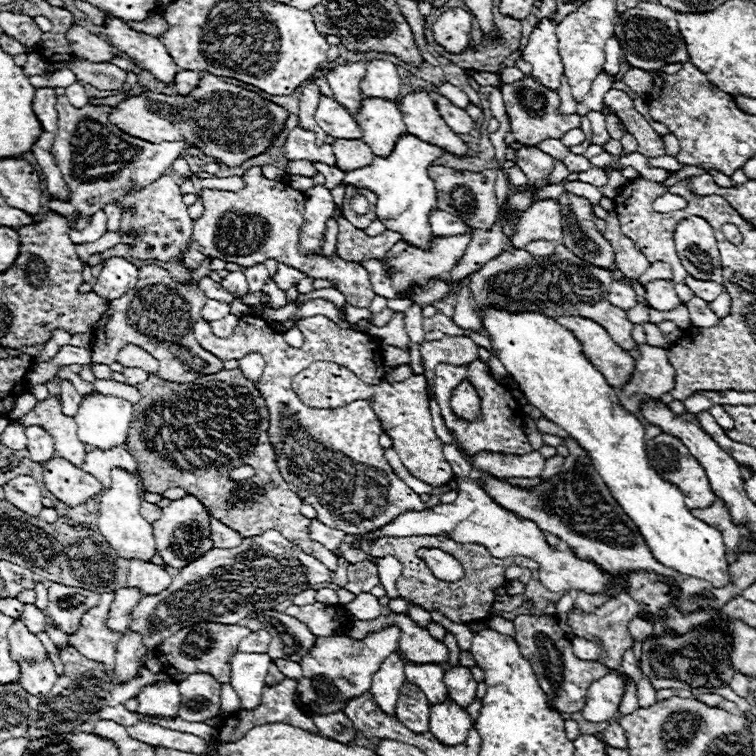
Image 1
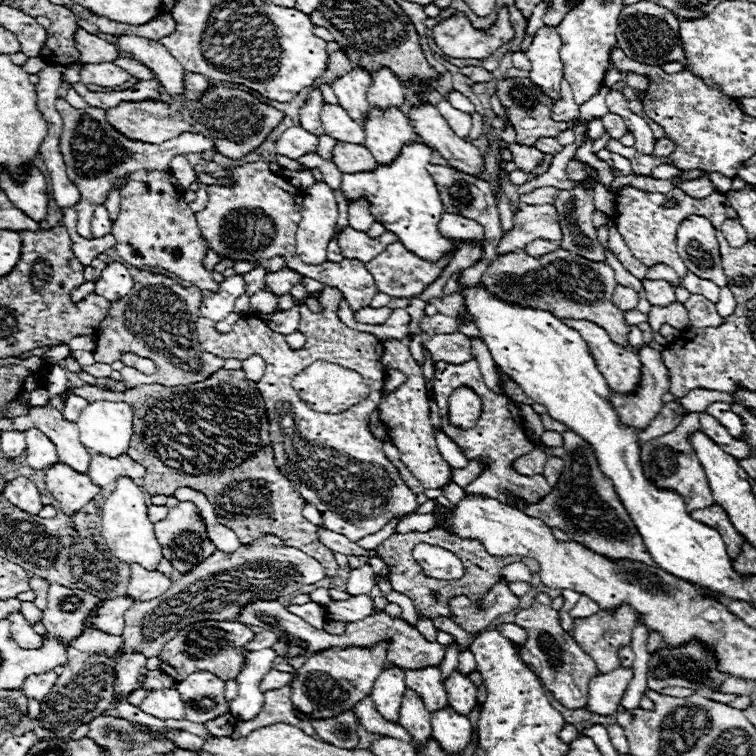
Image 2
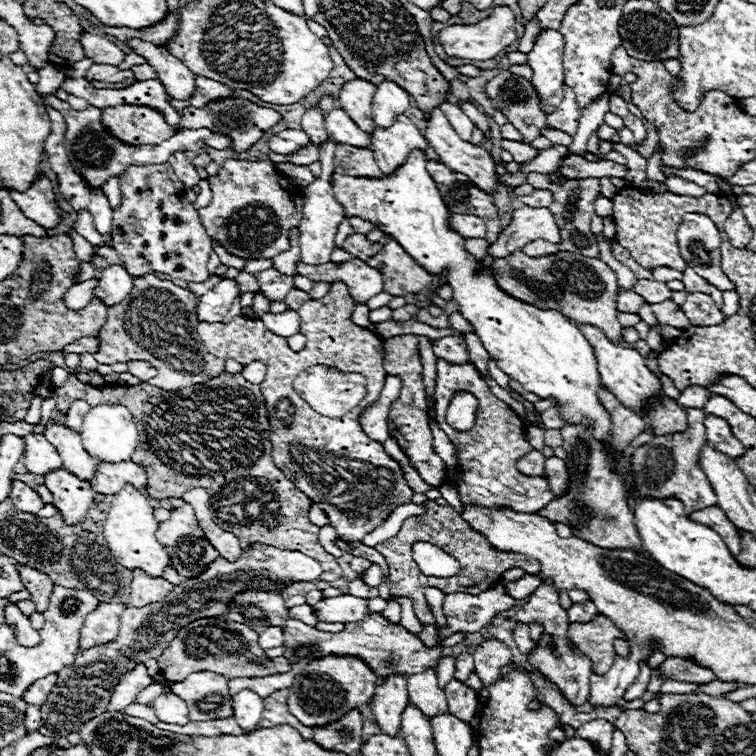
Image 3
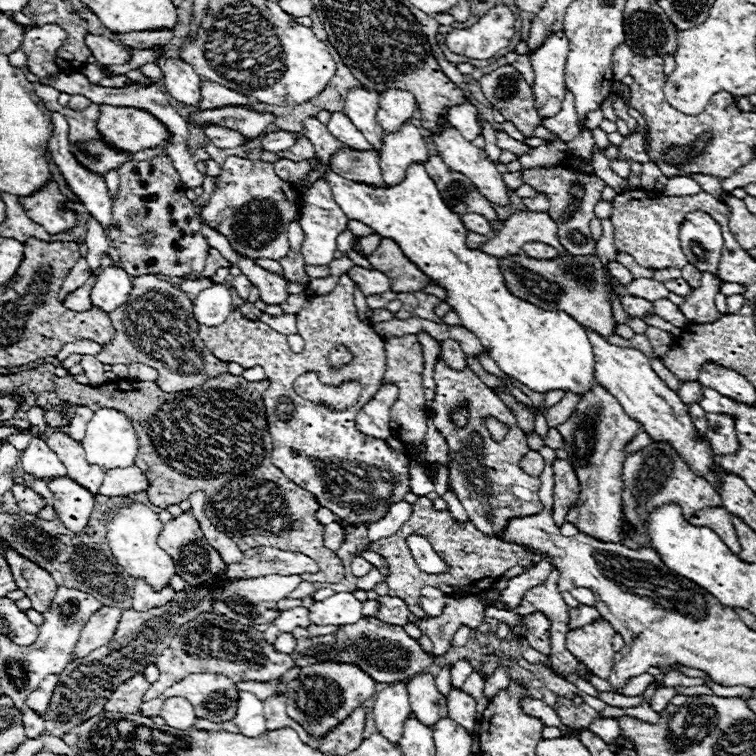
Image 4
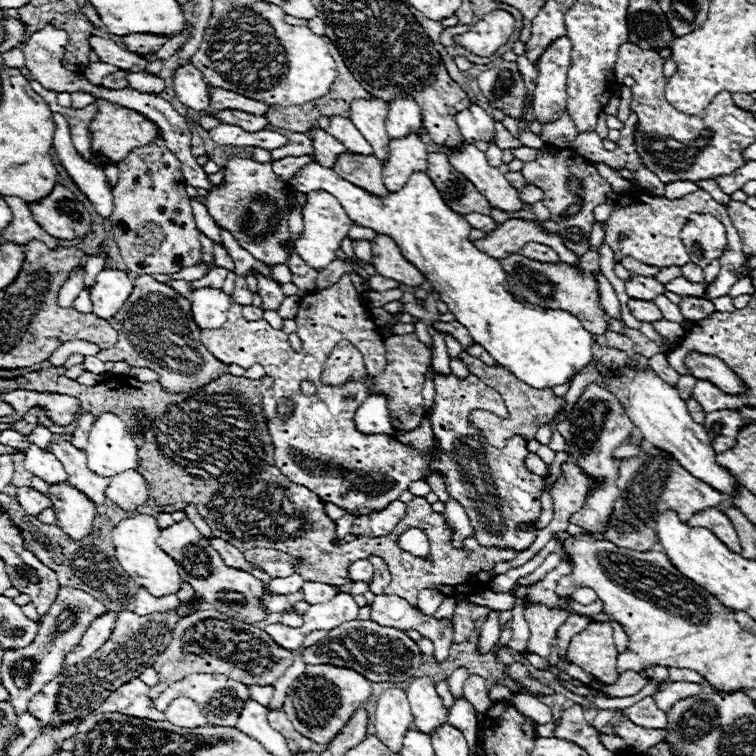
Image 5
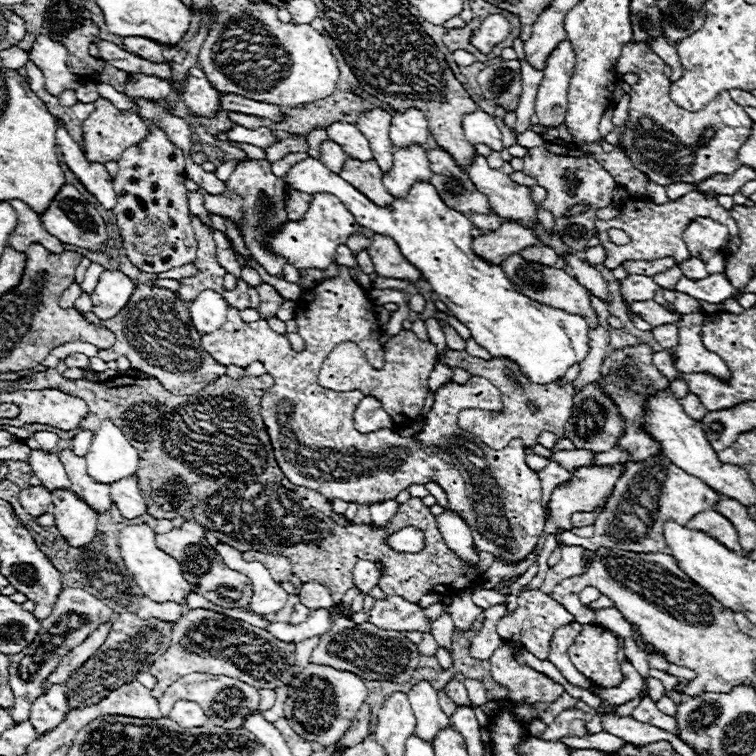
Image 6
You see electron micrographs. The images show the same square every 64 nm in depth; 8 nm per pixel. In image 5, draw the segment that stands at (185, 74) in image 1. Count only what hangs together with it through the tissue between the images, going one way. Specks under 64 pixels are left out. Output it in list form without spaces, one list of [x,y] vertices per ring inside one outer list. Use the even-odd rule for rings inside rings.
[[[210,86],[210,110],[242,110],[248,114],[264,116],[268,112],[268,104],[240,96],[236,92],[228,92],[222,88]]]

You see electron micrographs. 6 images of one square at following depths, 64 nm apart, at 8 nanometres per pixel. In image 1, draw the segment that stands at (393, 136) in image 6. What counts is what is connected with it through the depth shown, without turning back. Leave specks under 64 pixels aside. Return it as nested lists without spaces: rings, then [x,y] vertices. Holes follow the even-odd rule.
[[[374,58],[368,62],[368,74],[362,80],[362,92],[366,98],[382,98],[382,100],[400,100],[400,78],[396,64],[390,60]]]

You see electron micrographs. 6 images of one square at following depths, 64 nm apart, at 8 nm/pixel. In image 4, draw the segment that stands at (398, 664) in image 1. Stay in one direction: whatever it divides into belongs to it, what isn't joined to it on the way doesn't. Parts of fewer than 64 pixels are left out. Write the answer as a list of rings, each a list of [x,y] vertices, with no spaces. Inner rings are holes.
[[[396,682],[390,688],[384,688],[376,696],[374,722],[376,722],[378,732],[392,744],[400,744],[404,722],[410,714],[412,712],[410,712],[408,694],[406,694],[406,686],[402,682]]]

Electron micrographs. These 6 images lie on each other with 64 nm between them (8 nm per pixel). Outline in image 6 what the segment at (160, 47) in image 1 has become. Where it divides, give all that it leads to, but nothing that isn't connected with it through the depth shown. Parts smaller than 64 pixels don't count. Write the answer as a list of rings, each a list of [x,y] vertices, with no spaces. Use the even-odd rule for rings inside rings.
[[[192,68],[186,88],[182,92],[184,104],[200,118],[214,118],[220,114],[220,92],[212,88],[200,68]]]

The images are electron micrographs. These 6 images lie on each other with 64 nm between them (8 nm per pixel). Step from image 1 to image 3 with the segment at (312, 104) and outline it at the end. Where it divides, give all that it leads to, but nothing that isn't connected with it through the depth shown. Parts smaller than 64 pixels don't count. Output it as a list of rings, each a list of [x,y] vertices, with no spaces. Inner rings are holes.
[[[312,108],[312,110],[308,110],[302,116],[302,130],[308,136],[312,136],[312,144],[314,146],[320,146],[320,144],[324,144],[330,138],[328,132],[326,132],[326,128],[324,128],[324,118],[322,118],[322,114],[320,114],[318,108]]]

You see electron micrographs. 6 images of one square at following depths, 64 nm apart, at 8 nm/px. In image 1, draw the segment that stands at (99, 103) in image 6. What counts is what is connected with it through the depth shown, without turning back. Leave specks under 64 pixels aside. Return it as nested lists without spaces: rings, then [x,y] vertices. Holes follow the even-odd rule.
[[[208,72],[202,74],[200,88],[196,88],[192,96],[146,92],[144,96],[134,96],[120,102],[108,116],[114,126],[134,138],[152,144],[190,140],[196,144],[196,148],[228,166],[240,166],[244,160],[262,154],[272,144],[272,138],[282,130],[286,118],[288,112],[282,106],[272,104],[240,86],[226,84]]]

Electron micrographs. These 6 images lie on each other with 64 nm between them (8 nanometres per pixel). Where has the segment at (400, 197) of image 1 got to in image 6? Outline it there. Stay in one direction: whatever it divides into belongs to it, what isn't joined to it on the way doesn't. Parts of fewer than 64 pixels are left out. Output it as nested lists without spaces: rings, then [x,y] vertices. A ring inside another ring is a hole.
[[[306,158],[294,164],[282,180],[292,190],[308,194],[334,194],[352,212],[352,216],[356,216],[358,224],[374,234],[396,240],[404,258],[422,272],[438,300],[448,306],[452,316],[470,328],[472,338],[492,356],[514,360],[532,382],[546,384],[558,380],[574,362],[582,362],[586,358],[586,320],[578,314],[554,310],[530,300],[514,290],[500,266],[480,260],[470,246],[472,222],[464,214],[448,208],[432,184],[414,184],[406,198],[396,198],[392,206],[378,208],[362,192],[352,188],[338,174],[330,172],[318,158]]]

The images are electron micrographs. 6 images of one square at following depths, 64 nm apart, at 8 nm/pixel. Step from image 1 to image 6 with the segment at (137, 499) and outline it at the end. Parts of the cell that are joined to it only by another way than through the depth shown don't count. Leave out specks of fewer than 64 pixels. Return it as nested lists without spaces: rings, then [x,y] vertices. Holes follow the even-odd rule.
[[[134,524],[128,526],[120,532],[118,542],[120,542],[120,554],[124,558],[124,564],[128,572],[132,574],[134,582],[140,586],[144,596],[148,596],[154,602],[176,602],[176,604],[186,604],[186,596],[192,592],[190,582],[182,576],[180,564],[172,560],[166,552],[162,552],[156,546],[156,532],[148,524]]]

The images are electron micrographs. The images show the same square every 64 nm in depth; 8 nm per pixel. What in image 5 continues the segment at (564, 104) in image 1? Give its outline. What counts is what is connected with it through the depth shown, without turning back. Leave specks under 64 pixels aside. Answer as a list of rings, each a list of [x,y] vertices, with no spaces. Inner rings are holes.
[[[564,112],[560,122],[556,120],[552,124],[542,124],[540,136],[542,136],[542,140],[546,144],[554,144],[558,148],[566,148],[576,138],[576,128],[574,128],[568,112]]]

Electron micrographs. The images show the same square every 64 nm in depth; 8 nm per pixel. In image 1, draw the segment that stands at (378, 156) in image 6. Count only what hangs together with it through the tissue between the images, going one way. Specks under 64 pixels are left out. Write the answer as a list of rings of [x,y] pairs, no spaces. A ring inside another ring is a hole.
[[[354,62],[346,66],[336,66],[328,74],[328,84],[334,92],[334,98],[338,104],[344,104],[348,108],[350,116],[356,116],[362,106],[362,88],[360,80],[366,76],[366,62]]]

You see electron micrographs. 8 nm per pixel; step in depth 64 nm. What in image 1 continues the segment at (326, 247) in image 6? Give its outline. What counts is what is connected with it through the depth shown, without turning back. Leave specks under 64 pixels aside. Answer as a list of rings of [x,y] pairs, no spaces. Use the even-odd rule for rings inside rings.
[[[312,186],[304,192],[304,224],[300,228],[300,252],[320,254],[326,240],[326,220],[334,218],[334,200],[326,186]]]

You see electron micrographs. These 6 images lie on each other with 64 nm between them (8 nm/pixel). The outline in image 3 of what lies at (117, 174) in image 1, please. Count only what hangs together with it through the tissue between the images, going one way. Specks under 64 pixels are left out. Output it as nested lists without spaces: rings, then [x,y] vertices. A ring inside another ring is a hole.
[[[50,94],[50,96],[42,96],[42,102],[50,108],[56,108],[66,124],[68,124],[68,130],[66,130],[66,152],[74,164],[74,168],[80,168],[78,172],[84,176],[86,182],[90,182],[92,186],[104,186],[104,182],[112,176],[112,174],[120,174],[124,172],[126,166],[130,164],[162,164],[162,162],[168,162],[168,156],[176,150],[198,150],[202,148],[202,144],[206,146],[212,146],[216,150],[224,150],[224,148],[232,148],[232,138],[226,136],[226,134],[214,134],[212,130],[208,128],[200,128],[200,130],[182,130],[178,134],[174,134],[172,138],[168,138],[166,142],[158,144],[158,146],[144,146],[144,148],[132,148],[116,138],[110,136],[110,132],[104,130],[102,122],[100,122],[100,116],[102,112],[98,108],[92,108],[88,106],[86,110],[72,110],[66,102],[58,100],[56,94]],[[80,210],[78,220],[76,220],[76,230],[80,236],[84,236],[92,246],[100,246],[102,242],[106,242],[106,236],[102,236],[96,228],[94,228],[94,218],[88,210]]]

